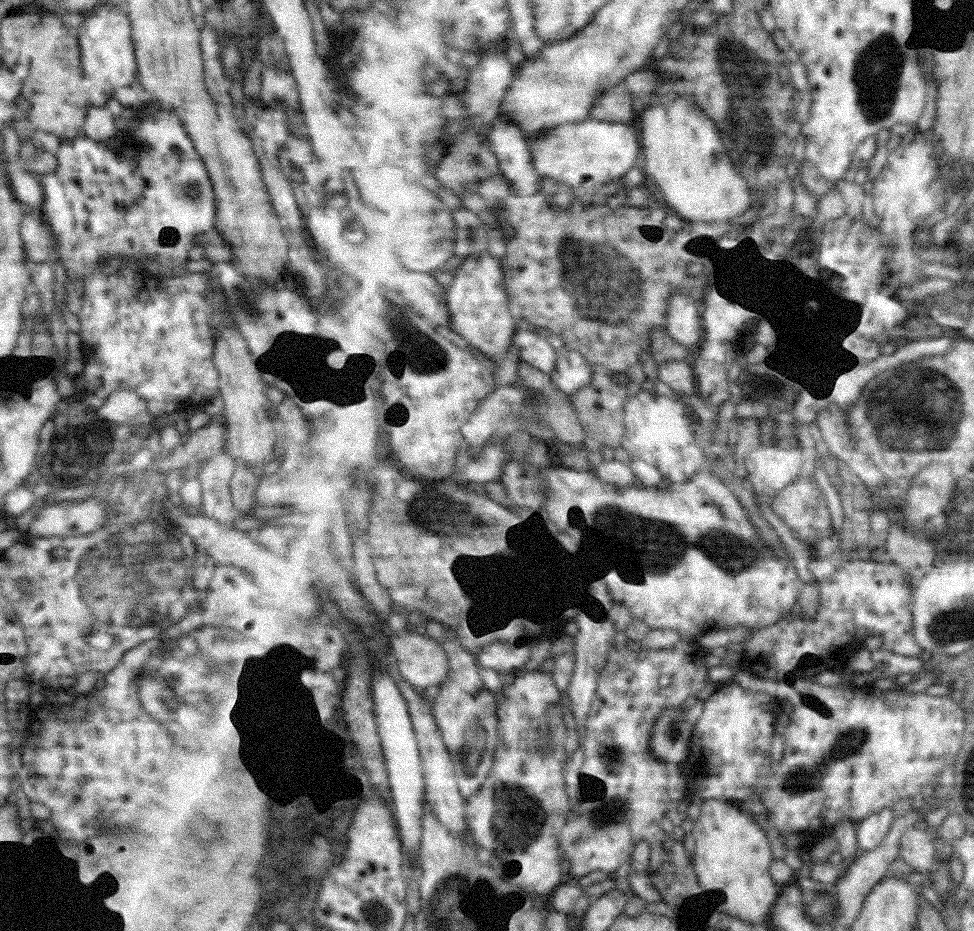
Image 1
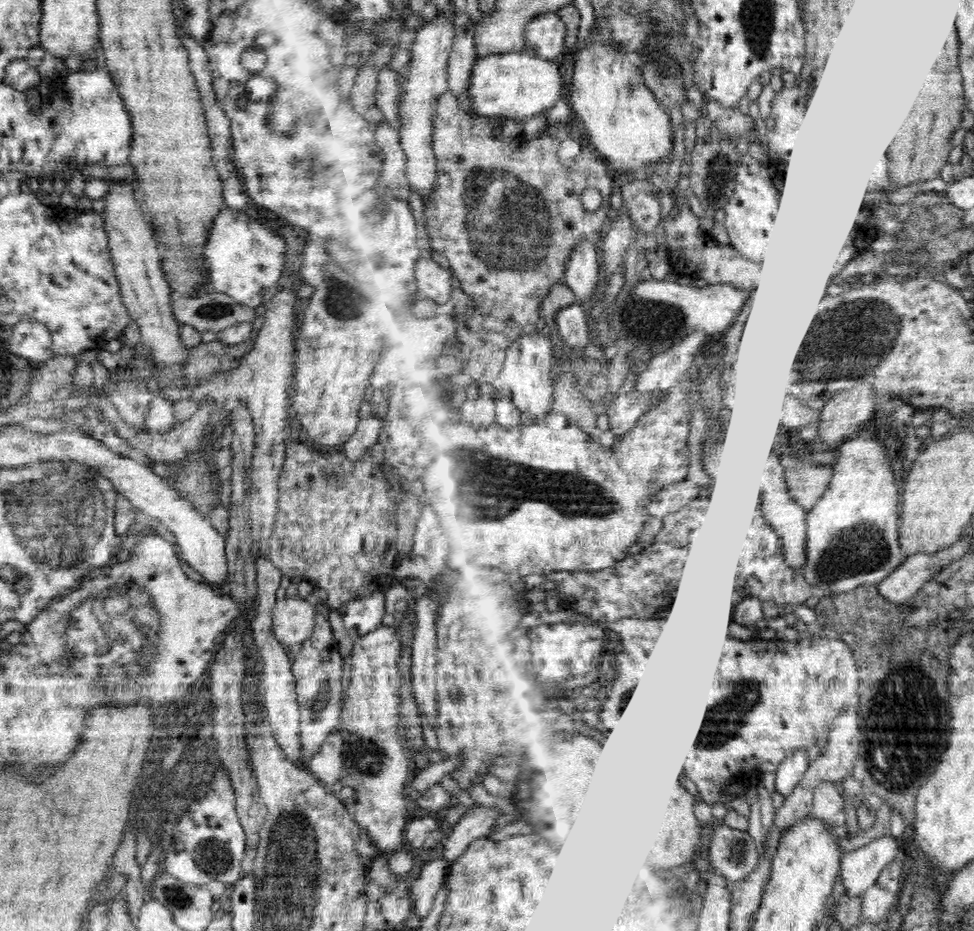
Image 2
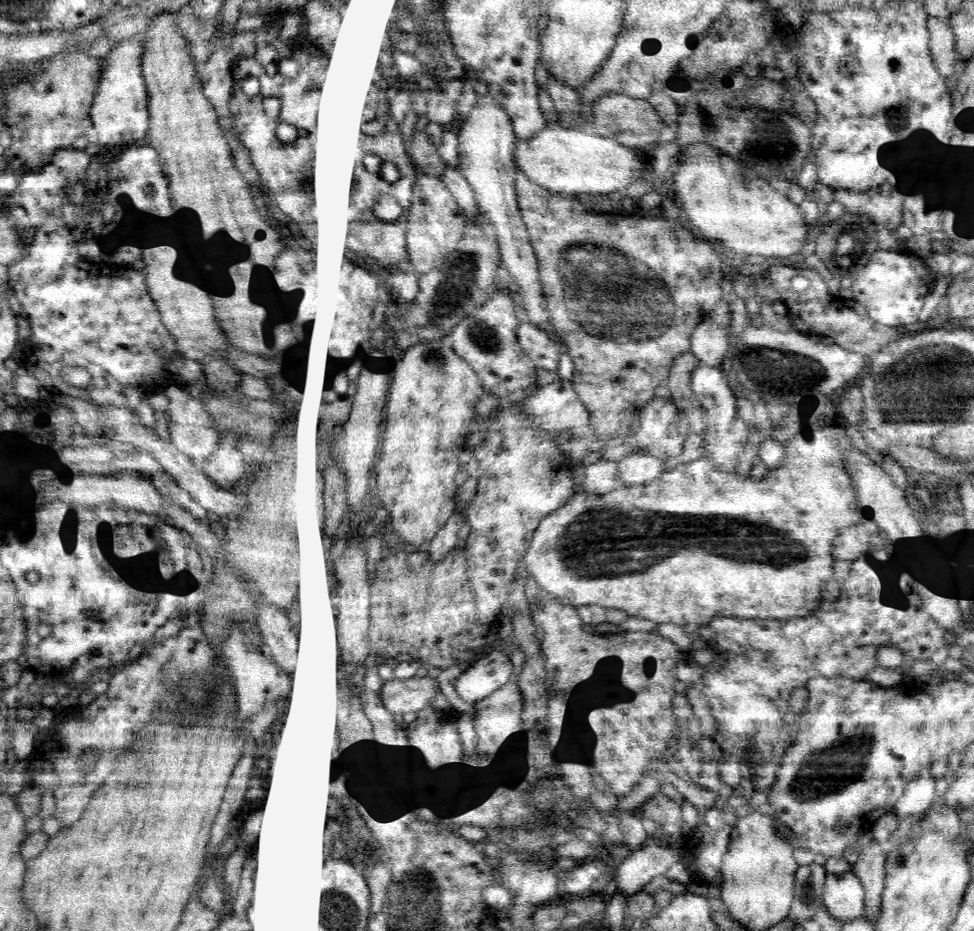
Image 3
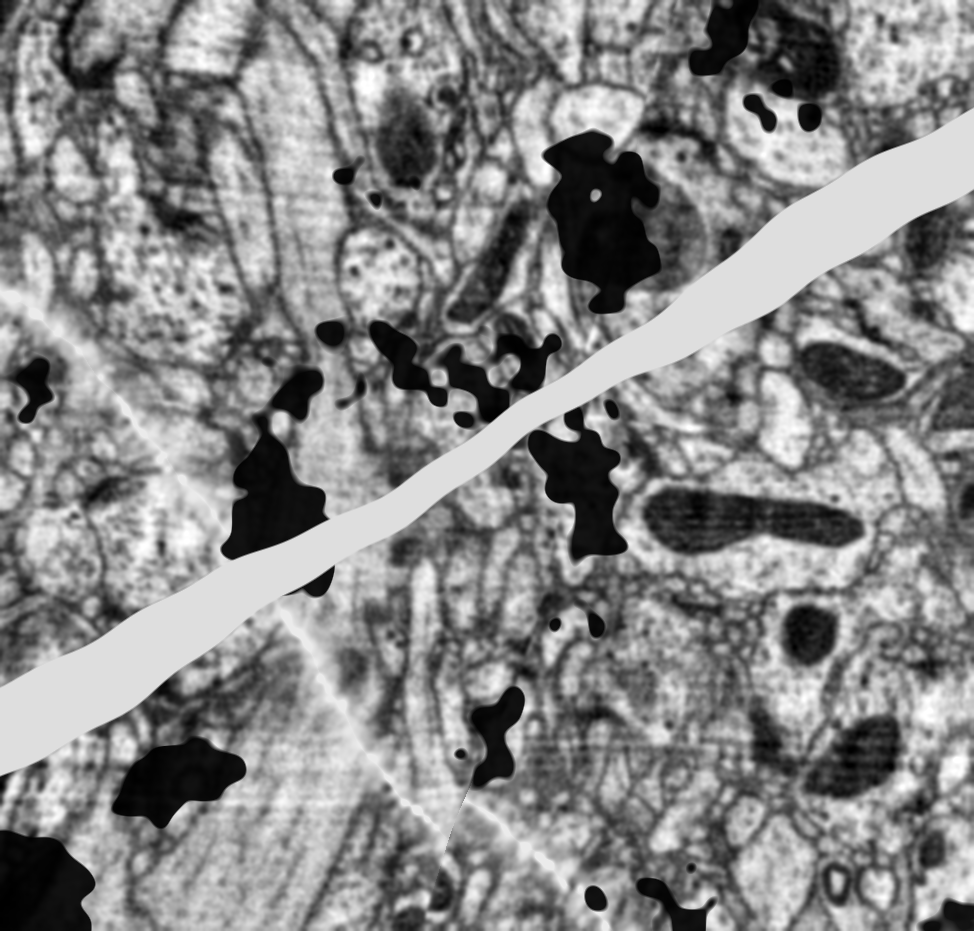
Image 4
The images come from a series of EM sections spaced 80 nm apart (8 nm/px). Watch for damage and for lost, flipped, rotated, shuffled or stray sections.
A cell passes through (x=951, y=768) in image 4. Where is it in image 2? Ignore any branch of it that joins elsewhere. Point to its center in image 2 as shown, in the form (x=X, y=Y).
(x=788, y=775)

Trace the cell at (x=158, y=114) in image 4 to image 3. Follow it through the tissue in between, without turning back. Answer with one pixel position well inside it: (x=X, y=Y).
(x=74, y=164)

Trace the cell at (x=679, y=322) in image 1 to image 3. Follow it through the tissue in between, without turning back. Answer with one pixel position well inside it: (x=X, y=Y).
(x=709, y=342)

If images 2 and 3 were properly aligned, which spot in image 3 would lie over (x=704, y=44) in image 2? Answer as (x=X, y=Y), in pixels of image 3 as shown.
(x=833, y=144)

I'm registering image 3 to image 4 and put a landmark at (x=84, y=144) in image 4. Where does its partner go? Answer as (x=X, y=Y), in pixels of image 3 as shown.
(x=25, y=221)

